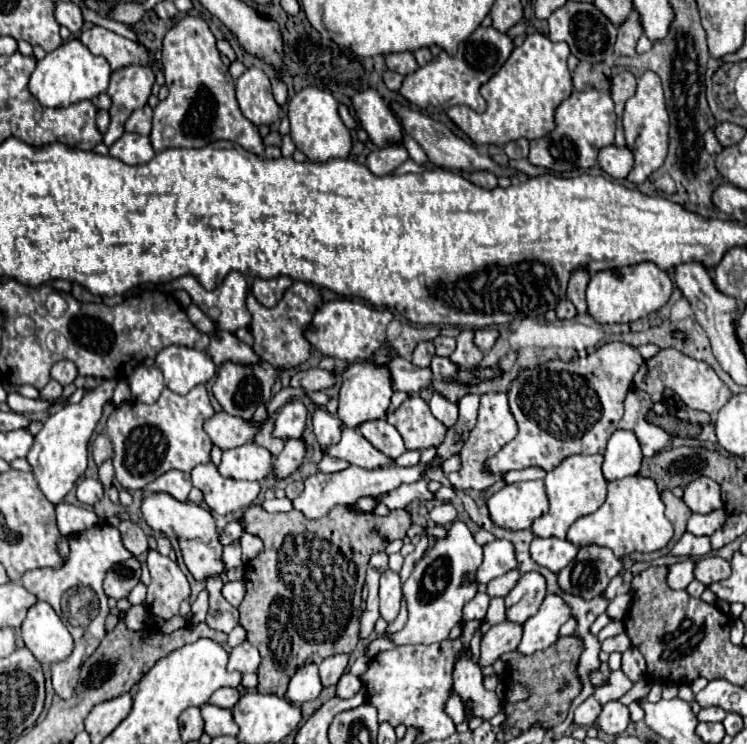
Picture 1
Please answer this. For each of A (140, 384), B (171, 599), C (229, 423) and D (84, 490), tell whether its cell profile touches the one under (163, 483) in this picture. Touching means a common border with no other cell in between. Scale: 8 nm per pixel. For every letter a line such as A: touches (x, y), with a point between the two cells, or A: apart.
A: apart
B: apart
C: apart
D: apart

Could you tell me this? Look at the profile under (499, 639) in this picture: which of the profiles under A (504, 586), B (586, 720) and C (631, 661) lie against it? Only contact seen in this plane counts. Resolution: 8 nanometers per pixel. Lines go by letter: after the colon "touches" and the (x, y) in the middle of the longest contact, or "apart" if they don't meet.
A: apart
B: apart
C: apart

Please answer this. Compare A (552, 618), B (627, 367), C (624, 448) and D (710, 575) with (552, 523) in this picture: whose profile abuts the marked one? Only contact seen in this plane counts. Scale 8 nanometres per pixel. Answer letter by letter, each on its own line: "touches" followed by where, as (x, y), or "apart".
A: apart
B: touches (573, 455)
C: touches (601, 469)
D: apart

